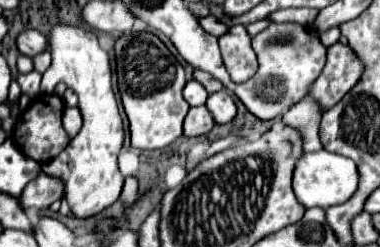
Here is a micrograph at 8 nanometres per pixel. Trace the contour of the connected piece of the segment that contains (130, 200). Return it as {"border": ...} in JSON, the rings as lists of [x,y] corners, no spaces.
{"border":[[[126,178],[124,182],[124,190],[122,190],[122,202],[124,202],[124,208],[130,208],[134,204],[138,196],[138,182],[136,178]]]}

